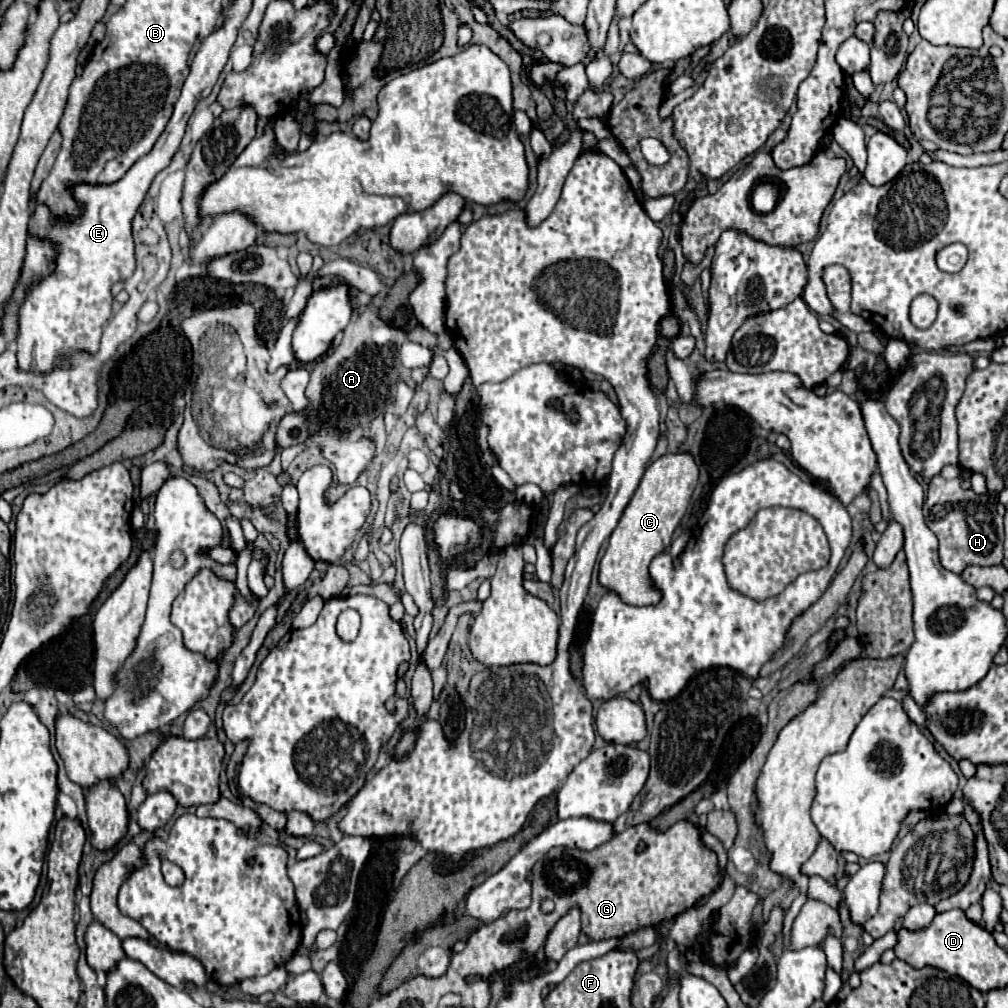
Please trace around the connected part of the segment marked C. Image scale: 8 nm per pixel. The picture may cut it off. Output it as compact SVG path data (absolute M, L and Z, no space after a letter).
M690 452L664 454L646 468L642 482L634 492L632 500L628 502L618 526L610 534L606 552L600 560L598 582L618 592L626 604L646 606L658 602L660 598L658 590L650 590L652 586L648 578L648 564L666 546L670 546L670 538L688 510L696 484L698 484L698 466Z

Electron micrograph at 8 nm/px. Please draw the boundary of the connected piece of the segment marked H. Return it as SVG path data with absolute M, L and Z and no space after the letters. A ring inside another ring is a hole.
M934 476L924 500L924 518L930 530L934 530L934 534L938 536L940 564L946 570L960 574L968 564L994 566L1002 562L1002 516L996 512L996 504L990 502L988 494L980 498L972 488L964 490L958 478L944 480L942 476Z

